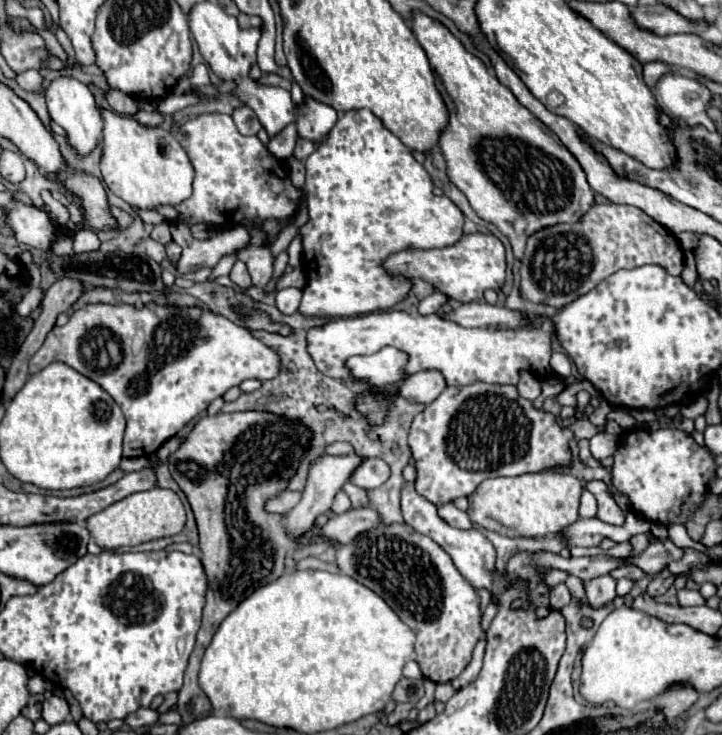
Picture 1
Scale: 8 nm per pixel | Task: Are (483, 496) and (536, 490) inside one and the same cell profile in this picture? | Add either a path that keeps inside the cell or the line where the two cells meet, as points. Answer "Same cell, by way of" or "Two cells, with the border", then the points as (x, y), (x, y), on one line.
Same cell, by way of (511, 492), (521, 485)

